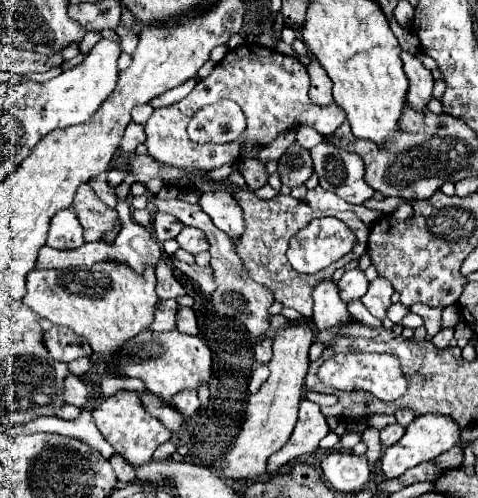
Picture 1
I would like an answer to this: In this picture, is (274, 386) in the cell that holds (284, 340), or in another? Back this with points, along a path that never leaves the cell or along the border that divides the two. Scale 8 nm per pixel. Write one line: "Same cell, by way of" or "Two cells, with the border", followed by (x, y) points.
Same cell, by way of (281, 364)

